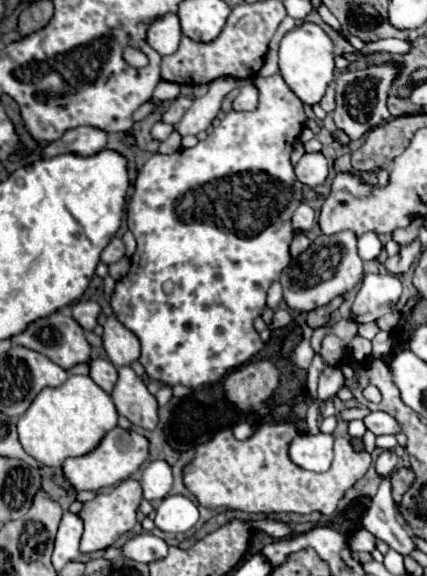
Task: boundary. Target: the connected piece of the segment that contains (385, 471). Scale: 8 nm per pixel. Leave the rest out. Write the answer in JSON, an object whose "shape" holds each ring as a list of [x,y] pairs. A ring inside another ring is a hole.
{"shape":[[[382,451],[380,457],[376,459],[376,465],[374,465],[378,477],[390,475],[394,471],[394,467],[396,467],[396,461],[398,461],[398,457],[396,457],[394,451]]]}

